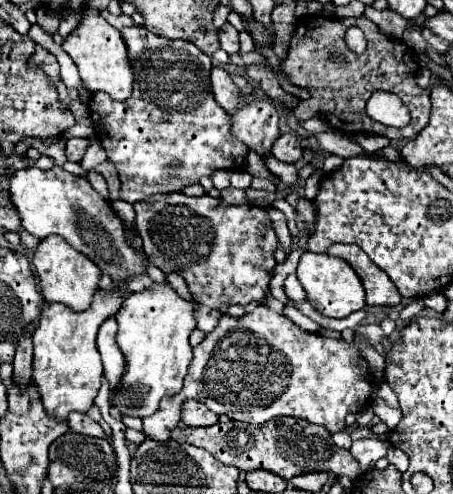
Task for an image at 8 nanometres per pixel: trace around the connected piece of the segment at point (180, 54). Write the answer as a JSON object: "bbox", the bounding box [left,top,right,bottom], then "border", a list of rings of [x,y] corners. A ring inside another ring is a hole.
{"bbox":[88,28,248,204],"border":[[[124,28],[122,36],[134,68],[134,92],[124,102],[116,102],[104,92],[94,92],[88,104],[96,138],[106,150],[108,160],[116,164],[122,182],[120,198],[134,204],[158,192],[180,192],[188,184],[196,184],[202,176],[210,176],[214,170],[242,168],[248,150],[230,134],[230,114],[226,114],[214,102],[210,88],[210,70],[214,64],[212,58],[186,40],[170,40],[150,34],[144,28]],[[172,158],[182,162],[182,168],[174,176],[164,170]]]}

